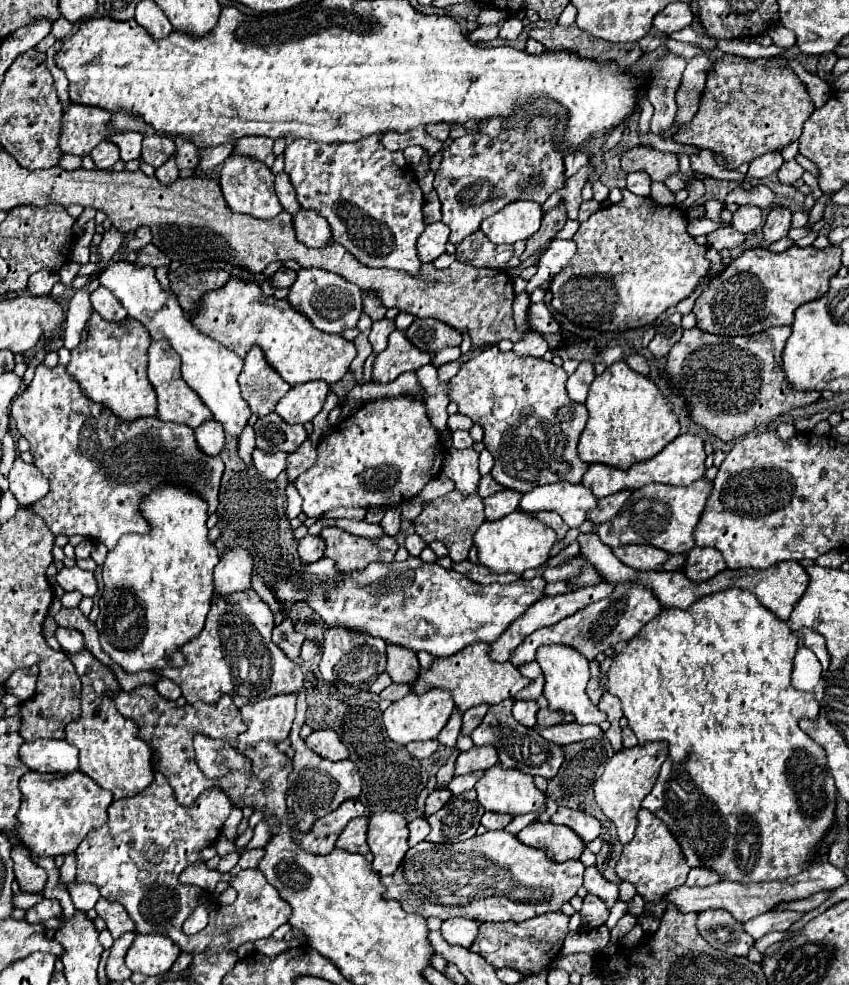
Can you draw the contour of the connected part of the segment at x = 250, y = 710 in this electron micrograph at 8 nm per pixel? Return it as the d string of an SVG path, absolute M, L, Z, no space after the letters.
M270 696L260 702L246 704L240 712L248 730L238 736L238 750L246 750L248 744L256 744L260 740L282 742L288 738L296 716L296 696Z

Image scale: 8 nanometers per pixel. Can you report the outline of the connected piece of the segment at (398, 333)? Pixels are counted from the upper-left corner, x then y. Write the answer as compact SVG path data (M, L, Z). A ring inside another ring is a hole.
M394 330L388 338L388 348L374 360L374 382L392 382L402 372L416 372L420 366L430 364L432 354L418 350L402 330Z

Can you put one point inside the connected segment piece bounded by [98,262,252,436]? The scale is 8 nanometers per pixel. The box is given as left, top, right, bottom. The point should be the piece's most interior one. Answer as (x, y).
(207, 367)

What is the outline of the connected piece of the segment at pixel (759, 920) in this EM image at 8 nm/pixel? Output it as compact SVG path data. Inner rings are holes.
M766 912L766 914L760 914L756 918L752 918L750 922L744 924L744 930L754 938L754 940L760 940L764 934L772 932L772 930L790 930L790 926L798 920L802 920L804 914L802 912Z

